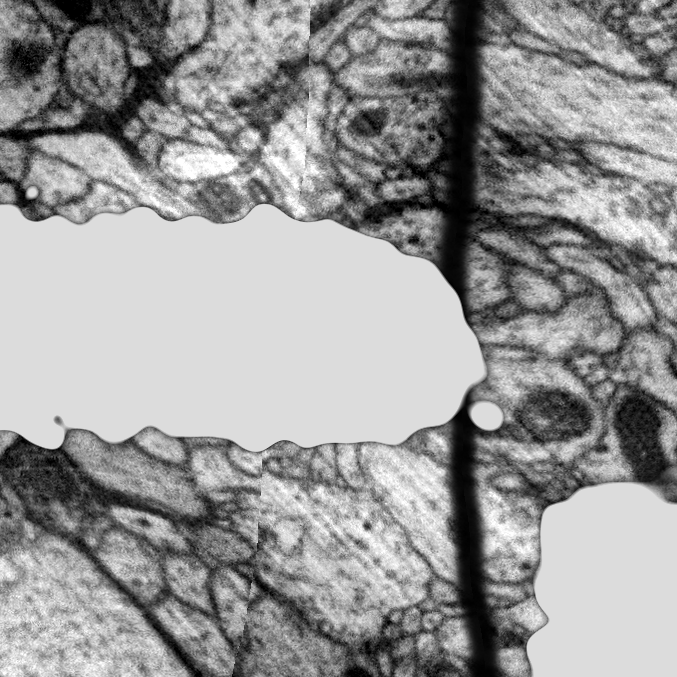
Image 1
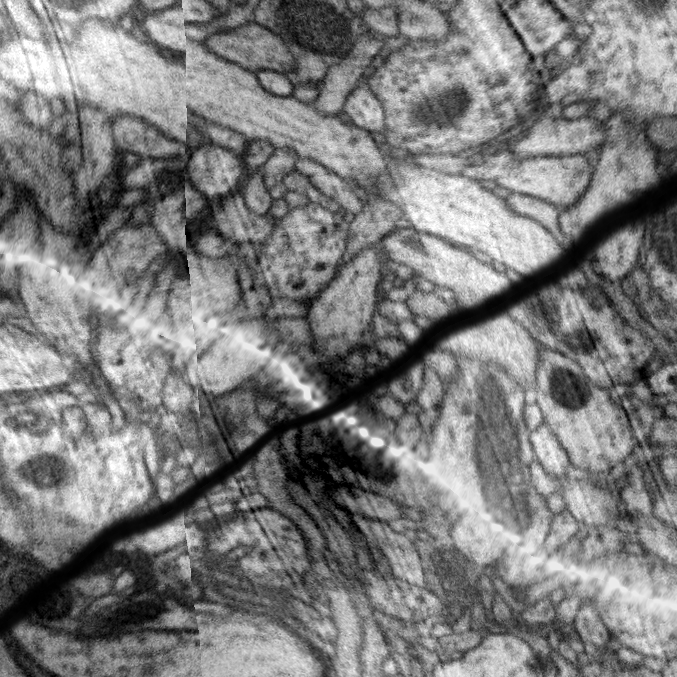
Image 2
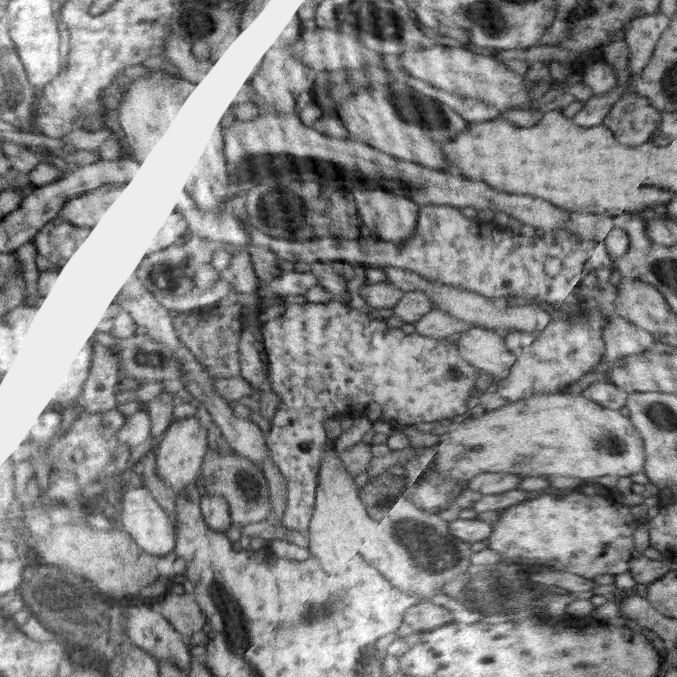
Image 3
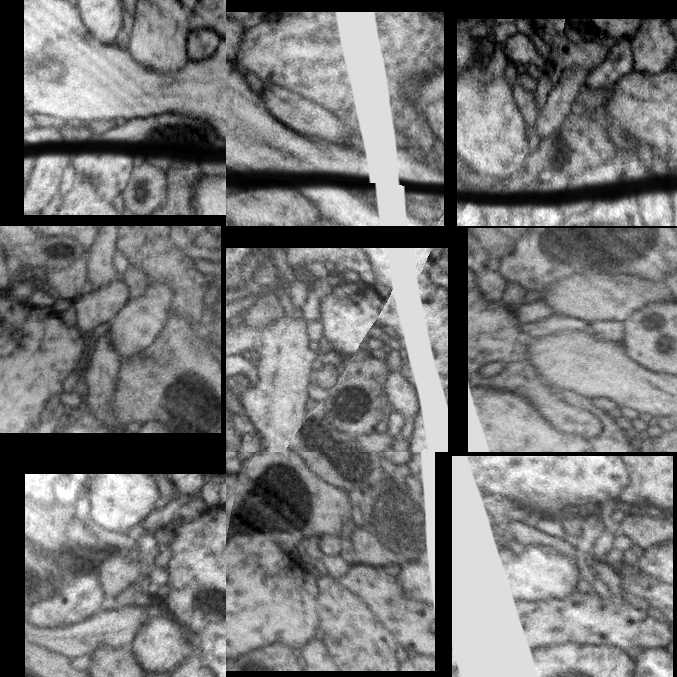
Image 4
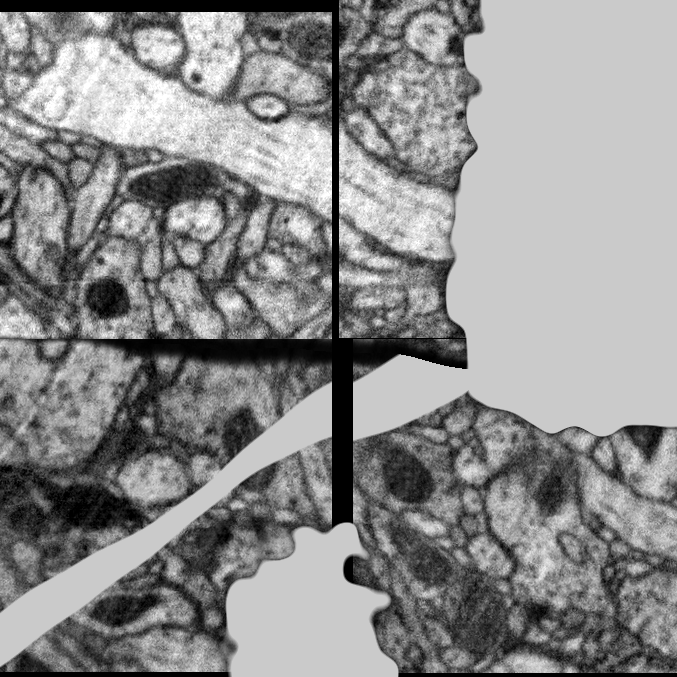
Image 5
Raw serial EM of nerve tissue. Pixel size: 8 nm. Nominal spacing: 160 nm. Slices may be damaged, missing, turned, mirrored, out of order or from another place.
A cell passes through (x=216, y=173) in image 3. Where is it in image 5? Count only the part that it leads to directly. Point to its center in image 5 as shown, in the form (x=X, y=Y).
(x=212, y=24)

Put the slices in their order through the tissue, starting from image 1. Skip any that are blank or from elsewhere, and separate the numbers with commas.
1, 3, 4, 5, 2

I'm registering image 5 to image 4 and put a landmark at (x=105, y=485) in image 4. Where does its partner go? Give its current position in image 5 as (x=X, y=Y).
(x=131, y=451)

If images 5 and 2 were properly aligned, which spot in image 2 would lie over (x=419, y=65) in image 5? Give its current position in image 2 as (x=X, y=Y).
(x=421, y=65)

